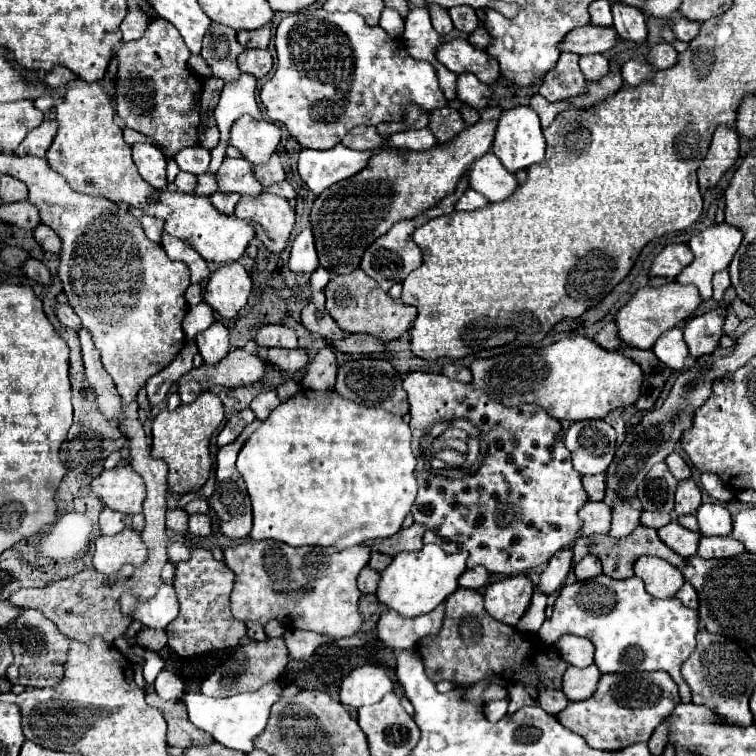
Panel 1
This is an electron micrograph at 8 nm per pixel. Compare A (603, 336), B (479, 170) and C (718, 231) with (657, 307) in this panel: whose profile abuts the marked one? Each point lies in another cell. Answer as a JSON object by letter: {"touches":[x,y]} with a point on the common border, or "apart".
{"A":{"touches":[617,334]},"B":"apart","C":{"touches":[691,284]}}

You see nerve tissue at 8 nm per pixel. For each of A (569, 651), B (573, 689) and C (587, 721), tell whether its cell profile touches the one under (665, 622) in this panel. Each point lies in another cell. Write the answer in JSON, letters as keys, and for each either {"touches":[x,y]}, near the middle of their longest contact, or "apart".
{"A":{"touches":[580,636]},"B":{"touches":[598,668]},"C":{"touches":[650,671]}}

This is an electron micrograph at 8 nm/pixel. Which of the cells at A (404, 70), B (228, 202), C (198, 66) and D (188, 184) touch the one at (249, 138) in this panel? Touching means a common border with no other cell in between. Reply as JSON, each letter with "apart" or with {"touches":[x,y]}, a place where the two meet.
{"A":{"touches":[276,123]},"B":"apart","C":"apart","D":"apart"}

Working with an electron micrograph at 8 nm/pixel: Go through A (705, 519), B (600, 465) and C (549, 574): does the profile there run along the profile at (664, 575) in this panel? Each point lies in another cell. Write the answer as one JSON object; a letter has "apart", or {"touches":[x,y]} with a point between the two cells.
{"A":"apart","B":"apart","C":"apart"}

